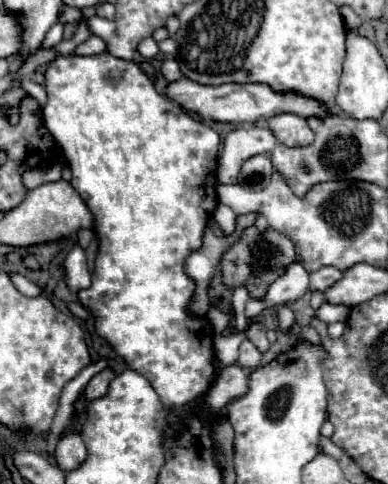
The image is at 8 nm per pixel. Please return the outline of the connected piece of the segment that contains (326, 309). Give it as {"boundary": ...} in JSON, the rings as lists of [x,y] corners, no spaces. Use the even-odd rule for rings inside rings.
{"boundary":[[[323,303],[319,309],[317,309],[317,313],[315,313],[321,321],[325,321],[325,323],[335,323],[335,321],[347,321],[347,317],[349,317],[349,307],[345,307],[345,305],[333,305],[333,303]]]}

